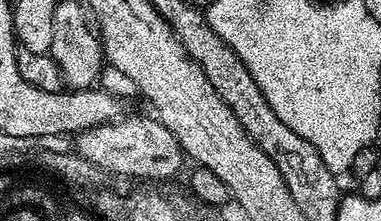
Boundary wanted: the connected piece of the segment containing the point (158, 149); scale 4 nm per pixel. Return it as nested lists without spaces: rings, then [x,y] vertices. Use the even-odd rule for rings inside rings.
[[[121,116],[115,122],[110,122],[110,128],[106,130],[100,126],[83,130],[78,136],[78,153],[94,165],[108,171],[110,175],[130,177],[133,180],[151,180],[159,184],[175,179],[180,165],[186,162],[184,150],[175,136],[155,117],[128,117]]]

